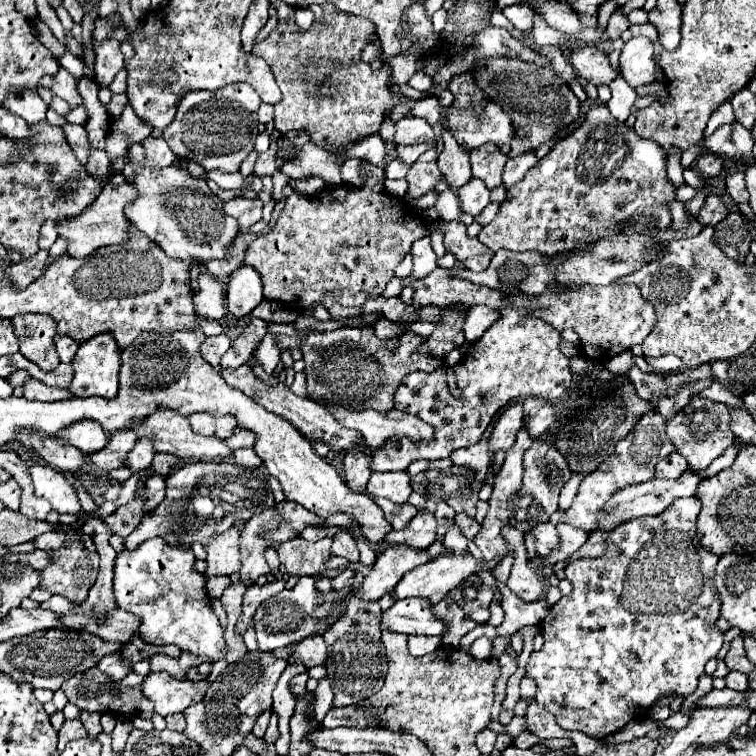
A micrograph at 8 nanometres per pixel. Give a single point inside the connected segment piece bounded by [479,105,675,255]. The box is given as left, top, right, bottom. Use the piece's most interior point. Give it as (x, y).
(603, 173)

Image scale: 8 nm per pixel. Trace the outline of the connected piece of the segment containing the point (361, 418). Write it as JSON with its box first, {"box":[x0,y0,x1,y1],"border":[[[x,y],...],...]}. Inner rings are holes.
{"box":[325,405,433,449],"border":[[[329,405],[325,407],[343,427],[361,431],[371,449],[381,447],[393,435],[407,435],[415,441],[417,439],[429,441],[433,437],[433,427],[429,423],[397,409],[391,409],[391,413],[379,413],[379,411],[369,411],[369,409],[349,411],[343,407],[329,407]]]}

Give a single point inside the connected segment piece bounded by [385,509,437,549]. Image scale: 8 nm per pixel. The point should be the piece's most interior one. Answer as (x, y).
(420, 533)

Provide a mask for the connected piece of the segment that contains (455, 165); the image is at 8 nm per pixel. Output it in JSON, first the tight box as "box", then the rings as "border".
{"box":[439,131,471,189],"border":[[[443,131],[443,141],[445,141],[445,149],[439,155],[439,169],[445,175],[447,183],[451,185],[451,189],[459,189],[463,187],[471,177],[471,165],[469,165],[469,153],[465,153],[451,137],[451,133]]]}

